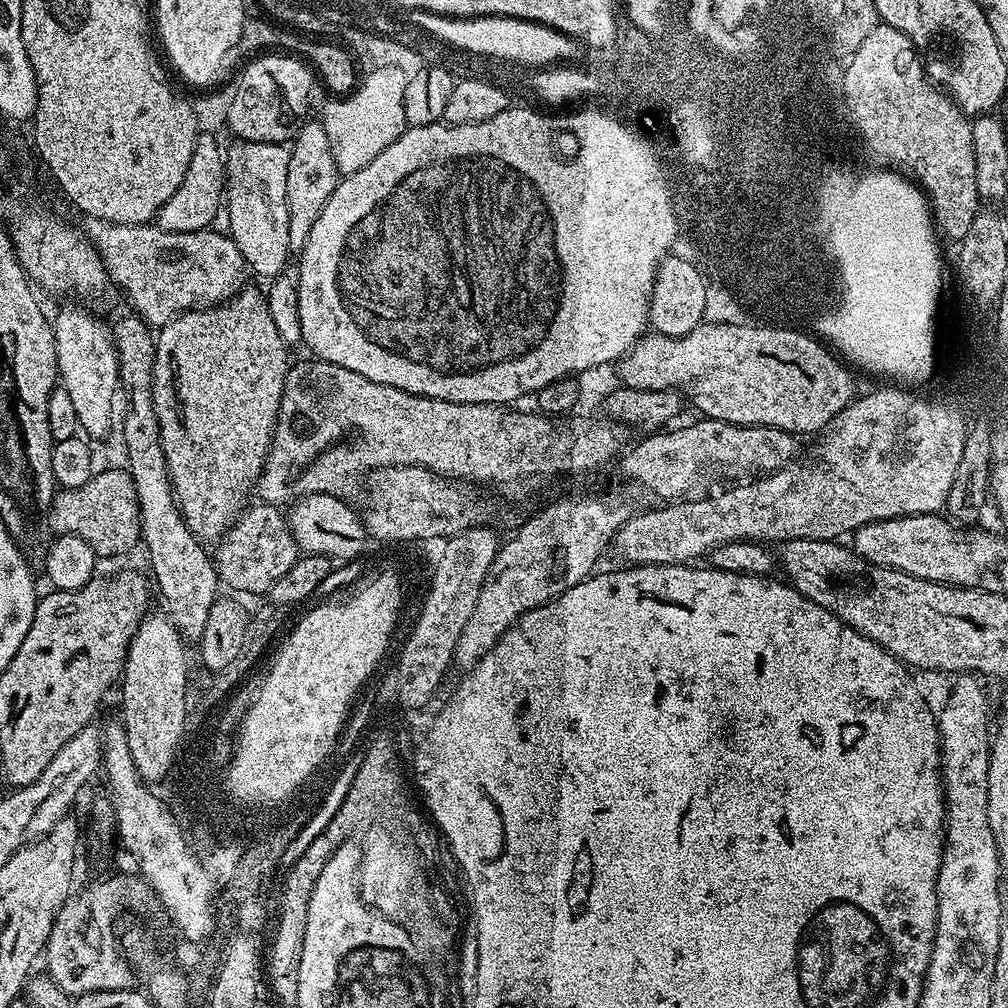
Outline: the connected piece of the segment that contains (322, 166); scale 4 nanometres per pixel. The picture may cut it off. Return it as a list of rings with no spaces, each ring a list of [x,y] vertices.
[[[309,119],[300,127],[300,133],[291,141],[288,157],[290,166],[286,170],[286,214],[290,214],[290,246],[293,253],[299,254],[306,246],[306,238],[310,238],[310,226],[318,222],[318,214],[322,214],[330,194],[334,194],[342,173],[336,167],[330,138],[319,119]]]

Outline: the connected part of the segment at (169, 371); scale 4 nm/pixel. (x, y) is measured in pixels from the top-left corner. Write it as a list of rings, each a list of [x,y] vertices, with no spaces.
[[[241,287],[231,300],[226,300],[223,304],[213,304],[211,308],[194,308],[190,312],[183,312],[180,316],[175,316],[154,336],[152,401],[154,402],[154,414],[158,418],[158,426],[160,427],[162,450],[166,454],[168,476],[172,479],[172,493],[176,496],[176,503],[180,505],[180,514],[184,517],[188,529],[201,542],[219,541],[220,537],[227,534],[229,528],[235,524],[236,519],[240,517],[241,512],[249,503],[248,491],[251,493],[255,489],[256,481],[260,479],[260,472],[264,468],[268,451],[272,445],[278,406],[282,400],[282,390],[290,367],[289,349],[286,347],[281,334],[278,334],[277,327],[274,326],[270,310],[267,308],[265,293],[261,290],[259,292],[256,288],[248,287]]]

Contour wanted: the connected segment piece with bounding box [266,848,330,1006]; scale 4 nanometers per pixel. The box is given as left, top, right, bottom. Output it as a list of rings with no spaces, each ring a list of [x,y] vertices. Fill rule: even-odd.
[[[312,850],[312,854],[302,854],[292,867],[283,873],[284,889],[280,892],[280,921],[276,924],[276,937],[272,940],[272,949],[266,952],[266,984],[272,987],[272,992],[288,1006],[295,1005],[298,998],[298,966],[302,954],[302,942],[306,934],[306,918],[308,909],[304,900],[310,902],[310,894],[314,890],[312,880],[318,882],[316,872],[322,874],[322,866],[326,866],[326,854]]]

